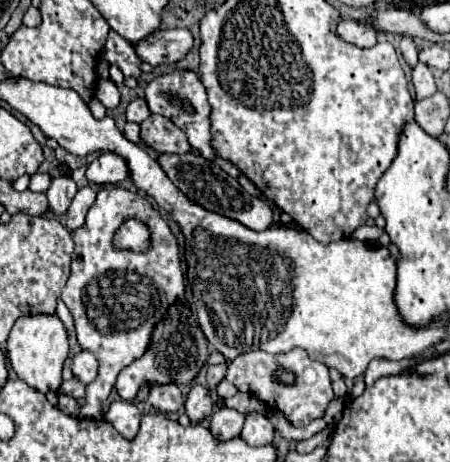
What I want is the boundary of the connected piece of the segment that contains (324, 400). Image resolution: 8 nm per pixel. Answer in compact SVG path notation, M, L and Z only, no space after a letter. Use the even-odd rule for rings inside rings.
M293 348L285 354L267 354L253 350L229 362L225 376L239 392L247 392L277 408L293 426L307 426L315 418L323 418L327 404L335 398L331 390L329 370L325 364L311 360L303 348Z

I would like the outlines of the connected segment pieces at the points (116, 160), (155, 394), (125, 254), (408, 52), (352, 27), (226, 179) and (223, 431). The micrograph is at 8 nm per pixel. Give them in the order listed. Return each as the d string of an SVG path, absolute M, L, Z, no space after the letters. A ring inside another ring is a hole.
M103 152L97 156L85 172L85 178L93 184L117 184L127 176L129 172L125 160L113 152Z
M165 384L165 386L153 386L149 390L149 398L147 402L163 412L163 414L171 414L171 412L177 412L183 408L183 394L181 390L175 386L175 384Z
M105 186L97 192L97 200L93 208L89 208L85 224L73 232L73 242L71 276L61 298L73 314L79 346L91 350L99 362L99 376L87 386L79 416L101 420L101 404L115 386L119 370L141 358L151 342L153 326L175 300L183 300L183 270L177 238L165 218L161 218L147 198L119 186ZM131 216L139 216L151 228L151 248L145 254L113 248L111 240L117 226Z
M411 38L401 40L401 52L403 52L403 58L407 60L407 64L413 68L413 64L417 64L417 48Z
M341 20L337 26L337 34L343 40L357 44L361 48L371 48L377 44L377 32L373 32L369 24L363 24L359 20Z
M187 152L187 154L161 154L159 164L165 168L167 176L181 192L191 196L203 208L223 214L223 216L229 216L229 218L245 224L251 230L267 230L271 226L271 222L273 222L271 206L265 200L247 194L235 178L225 174L211 160L205 160L203 156L199 156L195 152Z
M219 408L213 416L211 416L211 424L209 430L213 432L213 436L217 440L231 440L237 438L241 434L243 428L243 420L245 416L237 410L231 408Z

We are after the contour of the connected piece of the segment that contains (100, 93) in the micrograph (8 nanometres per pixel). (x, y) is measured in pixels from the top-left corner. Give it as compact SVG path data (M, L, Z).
M111 80L99 82L97 88L95 88L95 96L101 100L101 104L105 108L111 108L113 110L119 104L119 90L117 90L117 86Z

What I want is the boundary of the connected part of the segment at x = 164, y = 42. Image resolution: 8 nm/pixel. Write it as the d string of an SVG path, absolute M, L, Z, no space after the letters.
M187 28L175 30L157 30L149 40L141 40L141 44L131 44L137 56L151 66L161 62L177 62L181 60L193 46L193 36Z

